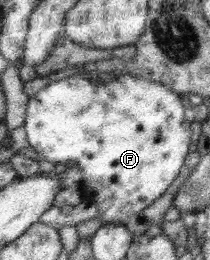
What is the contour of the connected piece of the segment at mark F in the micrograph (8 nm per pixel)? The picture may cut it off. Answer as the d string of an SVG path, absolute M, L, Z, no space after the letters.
M121 72L116 79L95 85L74 74L45 85L28 99L24 127L30 147L41 159L79 166L83 172L84 202L95 204L95 218L101 220L102 226L125 226L129 216L149 208L179 176L192 142L191 122L185 120L184 109L180 94L161 82Z

